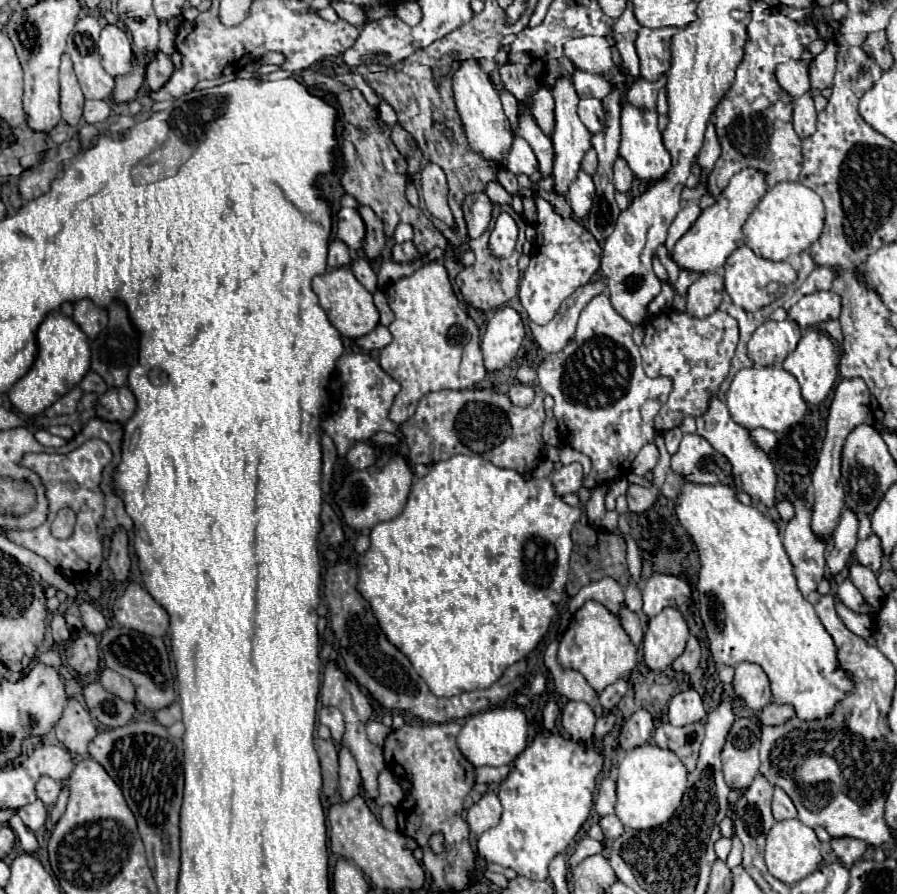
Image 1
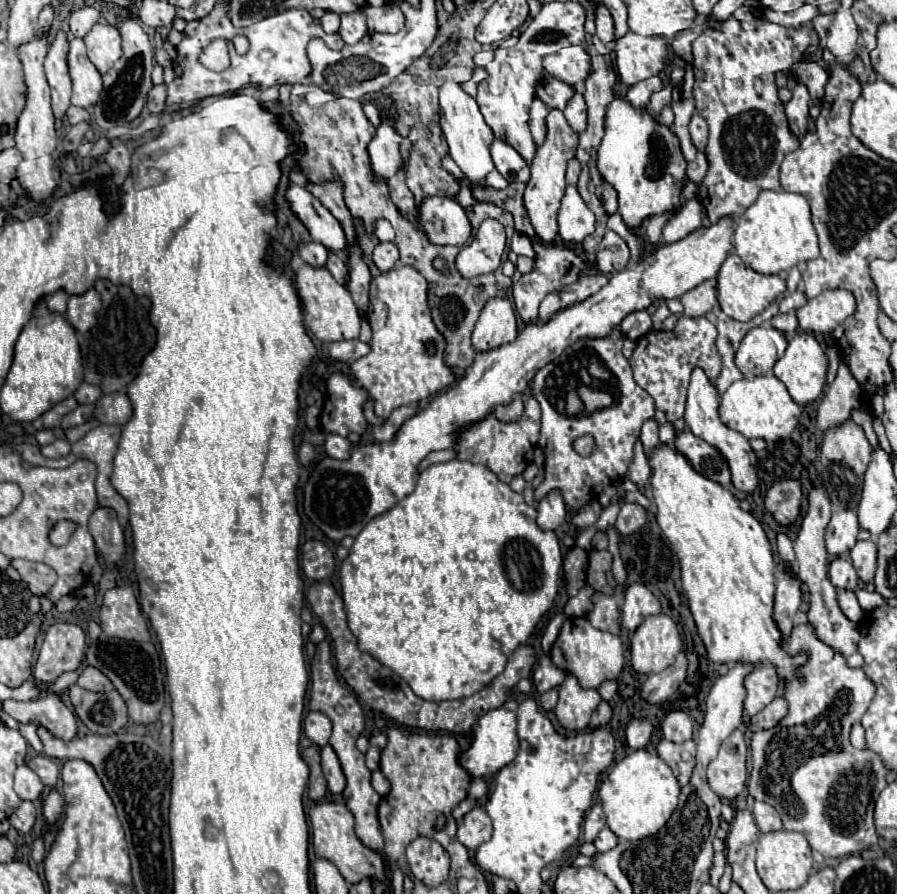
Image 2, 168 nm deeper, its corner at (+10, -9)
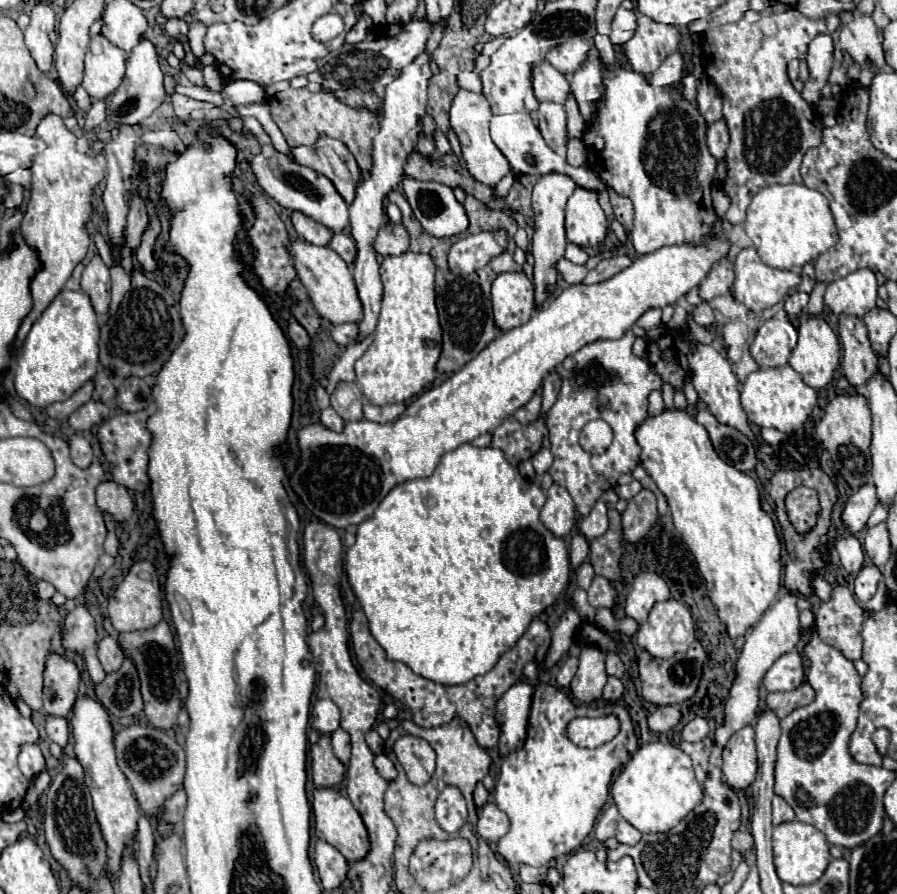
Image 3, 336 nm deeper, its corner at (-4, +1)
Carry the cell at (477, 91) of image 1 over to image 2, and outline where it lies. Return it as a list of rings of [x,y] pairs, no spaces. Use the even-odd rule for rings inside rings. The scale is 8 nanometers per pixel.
[[[446,81],[440,85],[440,127],[448,143],[448,153],[464,173],[470,183],[484,183],[486,175],[494,171],[494,161],[490,157],[490,141],[494,139],[492,129],[486,125],[478,103],[474,97],[462,91],[458,83]]]

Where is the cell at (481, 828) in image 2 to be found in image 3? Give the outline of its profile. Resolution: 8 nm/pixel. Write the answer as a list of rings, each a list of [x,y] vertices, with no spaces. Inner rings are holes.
[[[486,803],[480,813],[478,813],[478,835],[488,841],[488,843],[496,843],[502,835],[508,833],[510,829],[510,821],[506,817],[504,811],[498,809],[496,803]]]

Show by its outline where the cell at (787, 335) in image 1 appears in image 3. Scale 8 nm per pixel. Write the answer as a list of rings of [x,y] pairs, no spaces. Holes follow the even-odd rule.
[[[768,319],[756,333],[752,345],[750,345],[750,355],[760,367],[778,367],[788,363],[791,350],[796,346],[798,339],[797,329],[786,320],[784,323],[778,319]]]

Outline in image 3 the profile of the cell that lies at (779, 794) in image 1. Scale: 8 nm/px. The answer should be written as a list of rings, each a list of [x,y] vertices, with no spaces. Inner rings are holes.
[[[774,795],[774,799],[772,799],[772,823],[780,825],[784,821],[794,821],[794,811],[780,795]]]

